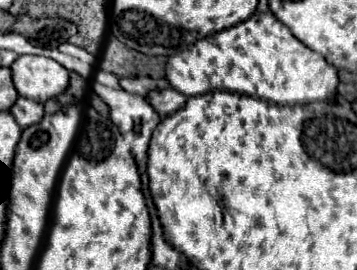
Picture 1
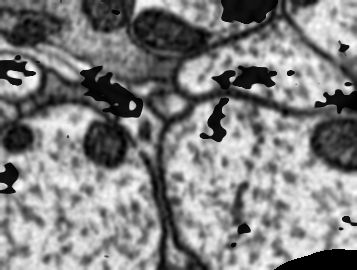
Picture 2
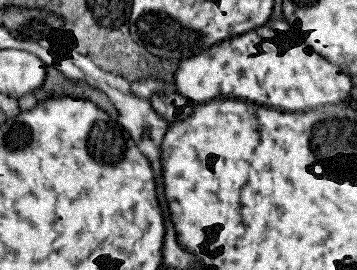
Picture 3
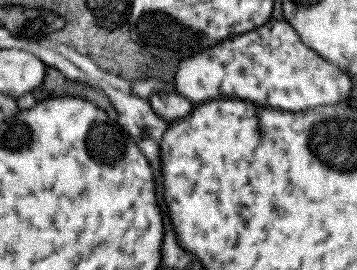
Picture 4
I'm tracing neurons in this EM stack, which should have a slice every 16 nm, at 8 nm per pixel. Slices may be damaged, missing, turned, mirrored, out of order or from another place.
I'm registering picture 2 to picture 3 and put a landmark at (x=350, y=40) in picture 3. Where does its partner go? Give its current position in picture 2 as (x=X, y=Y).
(x=349, y=37)

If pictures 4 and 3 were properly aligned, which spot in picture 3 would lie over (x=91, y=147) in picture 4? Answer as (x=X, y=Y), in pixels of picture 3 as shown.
(x=91, y=147)

